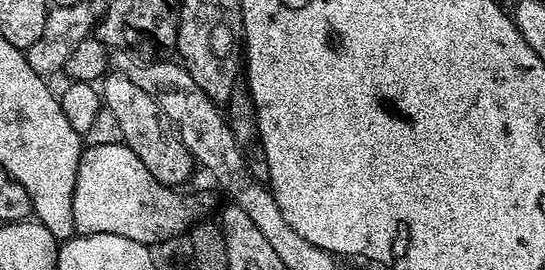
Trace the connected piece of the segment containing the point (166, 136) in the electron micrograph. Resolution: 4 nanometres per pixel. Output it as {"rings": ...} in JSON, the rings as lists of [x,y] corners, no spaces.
{"rings":[[[112,72],[103,79],[102,82],[102,106],[103,109],[114,112],[114,116],[118,119],[118,124],[122,128],[123,143],[133,150],[134,155],[146,164],[149,169],[150,176],[154,176],[155,180],[160,181],[164,186],[175,188],[183,187],[183,182],[192,174],[192,166],[194,167],[194,159],[188,149],[184,147],[184,141],[172,121],[162,112],[162,108],[154,99],[146,92],[142,92],[142,88],[138,88],[134,84],[134,80],[130,80],[125,74]]]}

